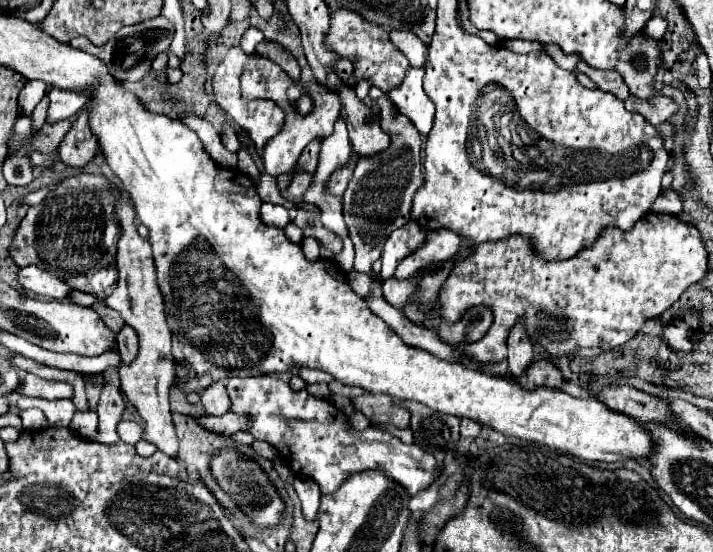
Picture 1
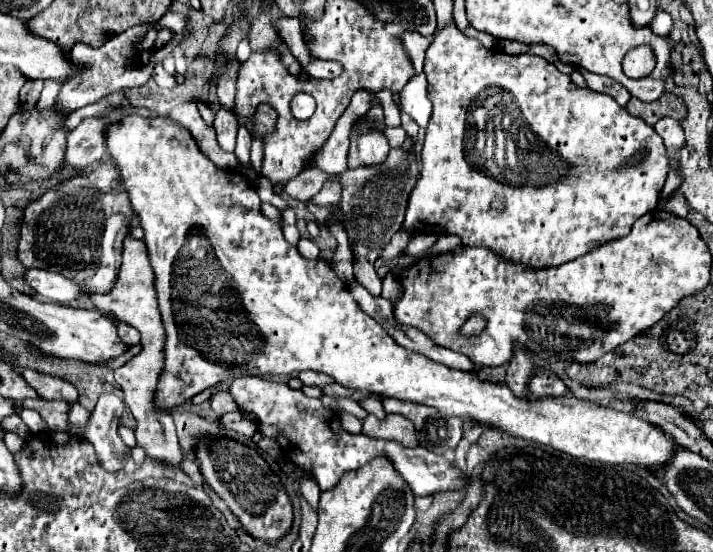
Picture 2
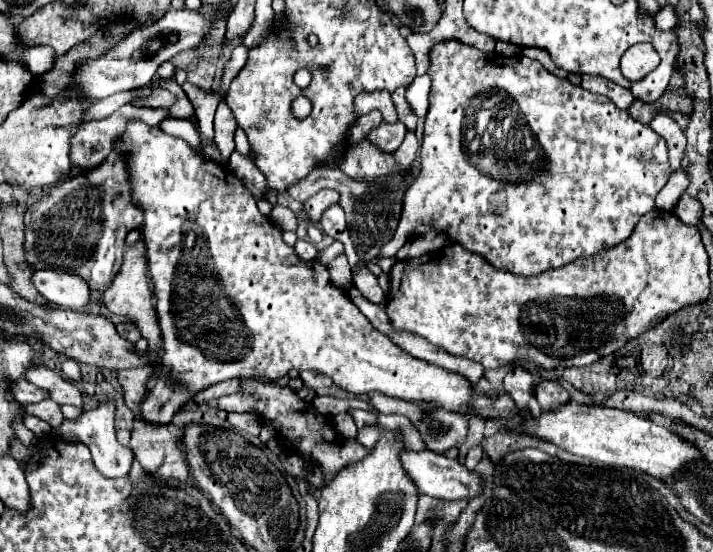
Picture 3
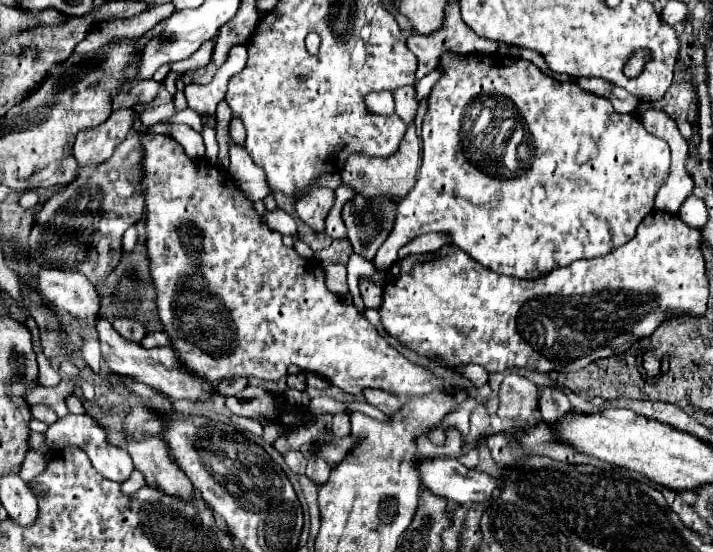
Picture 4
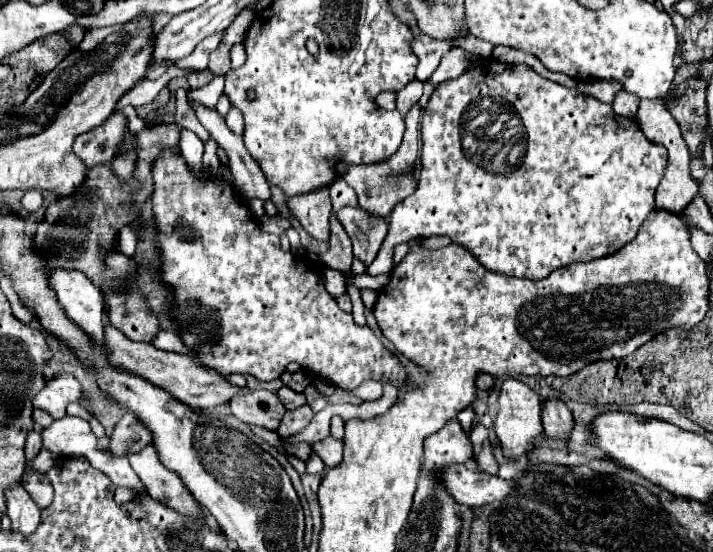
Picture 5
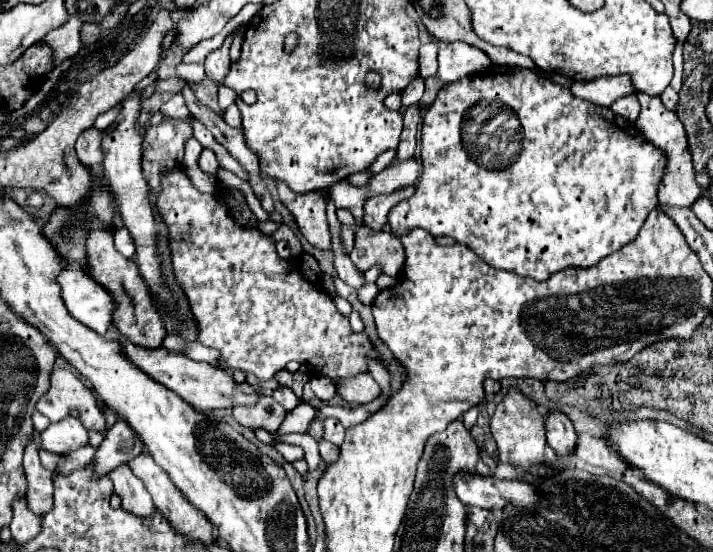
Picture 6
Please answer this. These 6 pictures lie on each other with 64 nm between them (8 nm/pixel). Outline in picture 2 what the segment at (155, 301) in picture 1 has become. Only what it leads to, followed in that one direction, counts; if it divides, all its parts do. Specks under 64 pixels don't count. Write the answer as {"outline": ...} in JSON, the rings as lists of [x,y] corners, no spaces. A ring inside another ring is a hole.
{"outline":[[[132,238],[124,240],[122,268],[118,272],[118,280],[108,294],[92,294],[92,304],[98,310],[114,314],[120,322],[134,326],[142,336],[142,340],[140,340],[142,352],[138,356],[134,356],[132,360],[128,360],[122,368],[114,370],[114,380],[120,386],[120,390],[124,394],[124,402],[136,420],[136,430],[134,430],[136,444],[140,448],[144,448],[146,458],[164,462],[164,466],[168,466],[168,468],[182,468],[184,454],[182,454],[182,448],[176,438],[176,428],[174,428],[172,416],[156,412],[154,404],[152,404],[156,380],[158,380],[158,374],[164,364],[164,352],[162,352],[164,350],[164,326],[162,326],[162,318],[160,318],[160,312],[156,306],[154,274],[152,274],[150,262],[148,262],[148,252],[146,252],[144,242],[132,240]]]}

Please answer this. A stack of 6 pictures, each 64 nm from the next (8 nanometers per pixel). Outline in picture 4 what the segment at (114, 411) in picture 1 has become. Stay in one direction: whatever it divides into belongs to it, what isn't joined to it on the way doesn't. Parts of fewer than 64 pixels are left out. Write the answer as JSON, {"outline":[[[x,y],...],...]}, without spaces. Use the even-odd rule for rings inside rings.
{"outline":[[[64,416],[64,418],[58,418],[56,424],[52,424],[48,430],[46,430],[46,446],[50,450],[64,450],[66,446],[76,446],[80,450],[84,450],[92,462],[92,466],[104,474],[104,478],[110,478],[112,482],[126,482],[130,478],[130,474],[134,472],[134,466],[132,466],[132,458],[128,458],[128,452],[122,450],[122,448],[116,448],[116,446],[110,446],[106,444],[106,430],[92,418],[92,416]]]}

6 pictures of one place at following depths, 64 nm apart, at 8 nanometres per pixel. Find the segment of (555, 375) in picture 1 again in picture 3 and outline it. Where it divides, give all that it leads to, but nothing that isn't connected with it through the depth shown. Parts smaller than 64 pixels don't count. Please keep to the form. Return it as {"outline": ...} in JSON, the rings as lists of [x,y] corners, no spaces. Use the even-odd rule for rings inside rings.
{"outline":[[[540,380],[534,396],[544,412],[554,412],[560,406],[564,406],[566,402],[570,402],[568,392],[558,382],[550,382],[550,380]]]}

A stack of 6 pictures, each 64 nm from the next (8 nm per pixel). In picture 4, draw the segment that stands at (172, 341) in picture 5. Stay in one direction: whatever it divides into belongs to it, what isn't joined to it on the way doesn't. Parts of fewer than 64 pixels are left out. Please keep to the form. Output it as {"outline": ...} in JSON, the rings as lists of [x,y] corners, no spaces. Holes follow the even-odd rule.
{"outline":[[[148,332],[142,342],[146,346],[170,346],[170,348],[174,348],[172,338],[166,332]]]}

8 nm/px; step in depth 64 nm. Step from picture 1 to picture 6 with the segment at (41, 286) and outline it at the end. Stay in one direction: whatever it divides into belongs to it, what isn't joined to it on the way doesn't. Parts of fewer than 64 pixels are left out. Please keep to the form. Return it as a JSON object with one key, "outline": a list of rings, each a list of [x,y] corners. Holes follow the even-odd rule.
{"outline":[[[66,268],[60,272],[58,280],[68,312],[78,322],[104,336],[112,326],[116,310],[114,298],[108,294],[108,290],[104,290],[104,286],[100,286],[84,270]]]}

